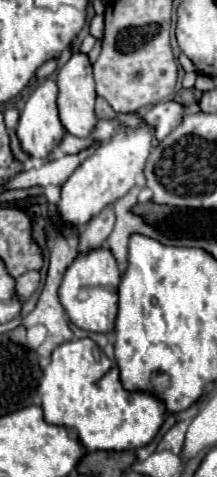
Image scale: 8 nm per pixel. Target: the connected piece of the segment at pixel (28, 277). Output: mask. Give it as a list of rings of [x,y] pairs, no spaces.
[[[27,271],[25,275],[17,277],[17,295],[21,301],[25,301],[27,297],[31,297],[31,293],[39,287],[41,281],[41,273],[39,271]]]

